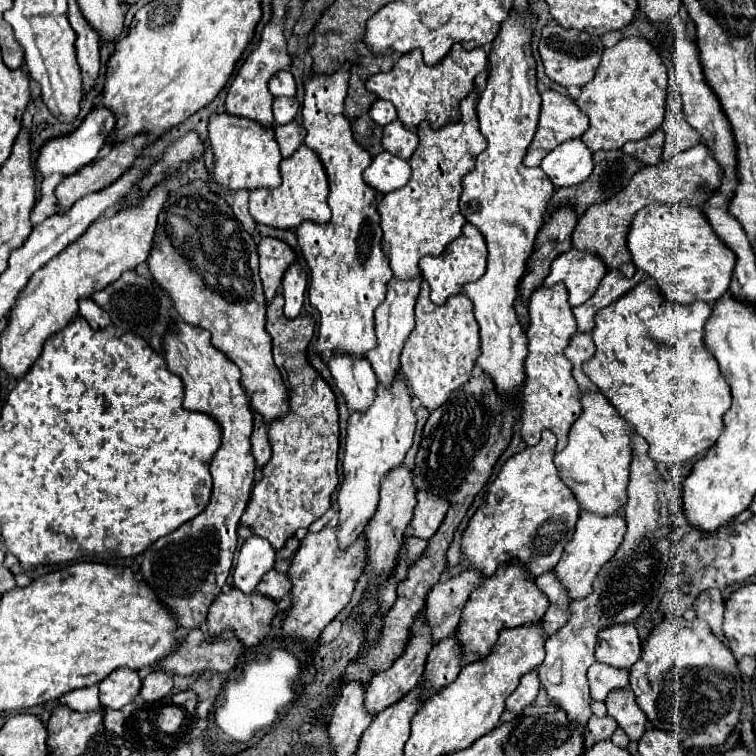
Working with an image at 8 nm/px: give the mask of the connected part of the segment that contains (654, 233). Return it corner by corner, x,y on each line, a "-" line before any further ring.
657,203
647,205
633,219
627,235
627,247
631,251
635,267
649,273
663,295
679,305
693,301
717,301
729,289
735,269
735,253
713,231
705,213
693,205

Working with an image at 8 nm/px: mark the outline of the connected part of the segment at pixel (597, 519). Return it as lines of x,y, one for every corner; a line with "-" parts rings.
581,511
579,513
579,521
577,521
577,527
575,527
575,535
567,543
563,557
557,563
557,567
555,567
557,577
567,587
571,599
581,599
581,597
585,597
585,595
591,593
593,581
595,581
599,569
615,555
617,547
621,545
623,537
627,533
625,531
627,529
625,525
627,525
625,523
625,517
619,511
613,513
613,515
609,515
609,517
595,515
595,513
589,513
589,511

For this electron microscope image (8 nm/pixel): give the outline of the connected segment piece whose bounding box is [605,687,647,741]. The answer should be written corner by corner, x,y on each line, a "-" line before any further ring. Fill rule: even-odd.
629,687
627,689
615,689
613,693
609,693
605,703
607,703
607,713
611,717
615,717
615,721
619,723
621,729
625,729
629,739
639,741
641,733
645,733
647,717
637,707
635,693

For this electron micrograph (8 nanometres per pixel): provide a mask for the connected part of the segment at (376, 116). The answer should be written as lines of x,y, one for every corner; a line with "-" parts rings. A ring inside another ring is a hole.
377,99
377,101
373,103
369,115
371,115
371,119
373,119
375,123
379,123
381,127
387,125
387,123
391,123
393,119
397,119
397,111
395,111
393,103
391,103
391,101
385,101
385,99

